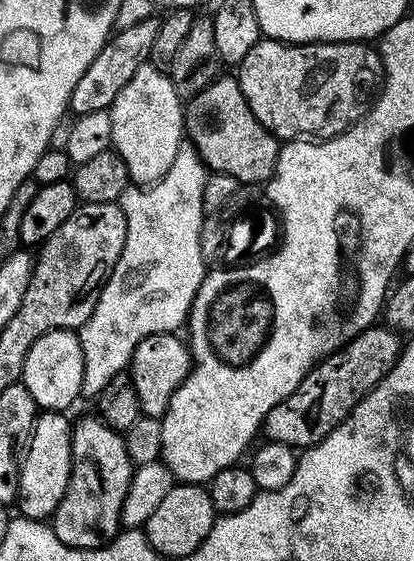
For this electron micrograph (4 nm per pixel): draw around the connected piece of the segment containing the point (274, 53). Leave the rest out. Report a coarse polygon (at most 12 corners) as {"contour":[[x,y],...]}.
{"contour":[[260,38],[237,64],[280,141],[333,139],[384,81],[370,42]]}

